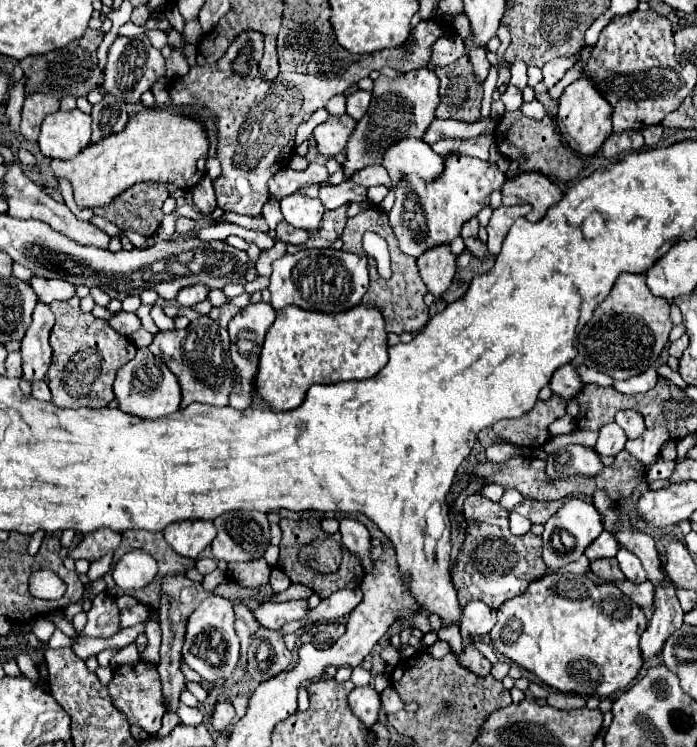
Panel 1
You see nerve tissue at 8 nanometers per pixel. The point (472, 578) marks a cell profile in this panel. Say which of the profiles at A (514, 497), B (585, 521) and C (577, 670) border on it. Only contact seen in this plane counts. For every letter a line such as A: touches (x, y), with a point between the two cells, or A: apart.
A: touches (503, 507)
B: touches (542, 556)
C: touches (523, 591)

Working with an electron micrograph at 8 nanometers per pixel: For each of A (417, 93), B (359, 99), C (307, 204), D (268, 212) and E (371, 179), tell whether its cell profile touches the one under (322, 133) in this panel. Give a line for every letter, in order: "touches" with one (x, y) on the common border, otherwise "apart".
A: touches (350, 134)
B: touches (350, 117)
C: apart
D: apart
E: apart

